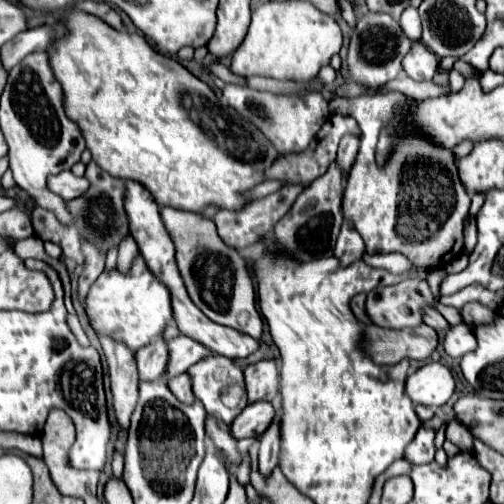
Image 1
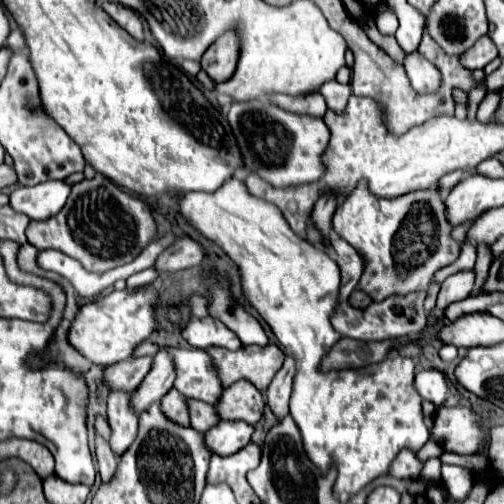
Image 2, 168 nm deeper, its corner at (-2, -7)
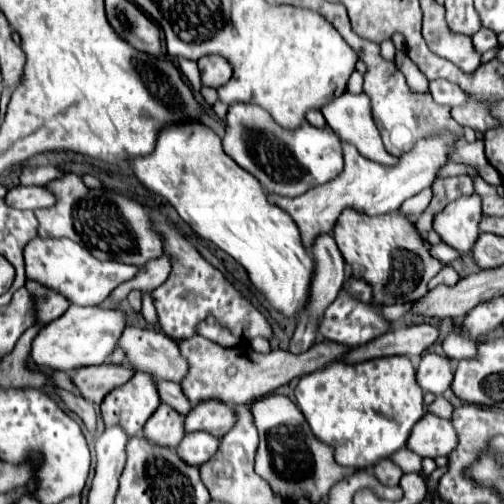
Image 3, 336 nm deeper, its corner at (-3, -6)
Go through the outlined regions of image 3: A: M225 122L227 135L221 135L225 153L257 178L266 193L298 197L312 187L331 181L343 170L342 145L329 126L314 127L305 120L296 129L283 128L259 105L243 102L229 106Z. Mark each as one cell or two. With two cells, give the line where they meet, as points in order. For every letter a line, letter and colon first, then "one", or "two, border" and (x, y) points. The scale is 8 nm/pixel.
A: one

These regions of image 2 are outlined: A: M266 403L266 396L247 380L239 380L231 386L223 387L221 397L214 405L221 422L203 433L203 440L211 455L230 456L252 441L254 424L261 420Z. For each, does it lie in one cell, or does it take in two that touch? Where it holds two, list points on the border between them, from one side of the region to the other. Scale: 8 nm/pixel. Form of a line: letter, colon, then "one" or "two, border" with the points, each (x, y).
A: two, border (221, 421), (224, 419), (243, 420), (253, 425)

